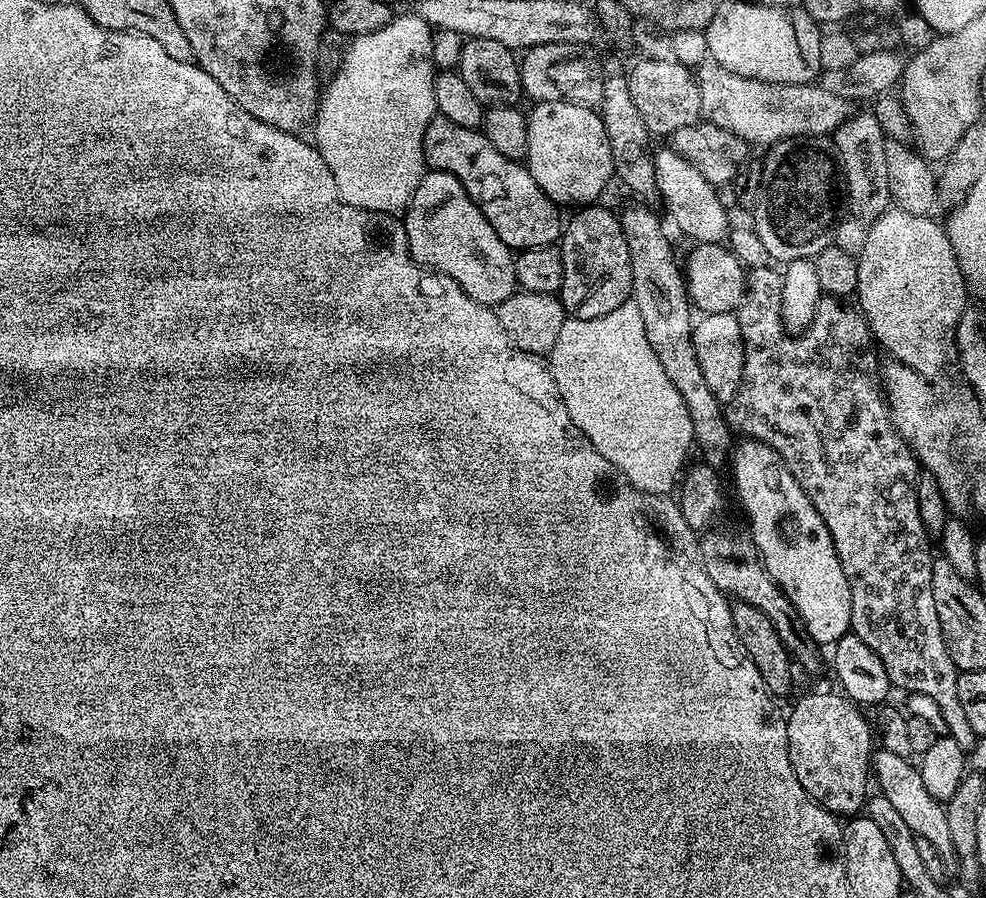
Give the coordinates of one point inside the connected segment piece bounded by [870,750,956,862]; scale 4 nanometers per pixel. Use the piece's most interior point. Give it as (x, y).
(899, 783)

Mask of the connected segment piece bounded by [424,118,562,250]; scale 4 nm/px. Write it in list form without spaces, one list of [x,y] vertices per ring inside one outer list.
[[[433,118],[424,131],[424,163],[437,172],[449,172],[462,184],[494,234],[510,250],[547,248],[557,243],[562,220],[556,217],[552,201],[530,178],[523,163],[498,154],[479,131]]]

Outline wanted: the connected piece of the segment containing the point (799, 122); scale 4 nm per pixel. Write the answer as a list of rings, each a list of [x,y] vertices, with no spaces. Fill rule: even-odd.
[[[704,66],[698,72],[698,112],[713,128],[737,136],[749,146],[771,146],[785,140],[820,138],[835,133],[836,127],[850,115],[849,101],[830,94],[819,83],[771,84],[751,80],[725,68]]]

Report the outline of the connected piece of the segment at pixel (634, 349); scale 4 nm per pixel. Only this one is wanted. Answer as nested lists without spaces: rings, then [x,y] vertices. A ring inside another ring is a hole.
[[[626,302],[618,306],[618,310],[610,310],[610,314],[602,314],[602,318],[565,319],[552,351],[546,357],[546,367],[571,427],[588,439],[587,447],[609,469],[617,468],[625,476],[626,484],[645,497],[664,496],[671,488],[673,491],[677,487],[685,471],[688,447],[691,449],[694,444],[691,422],[680,393],[664,375],[658,358],[654,358],[654,352],[645,340],[638,310],[632,303]]]

